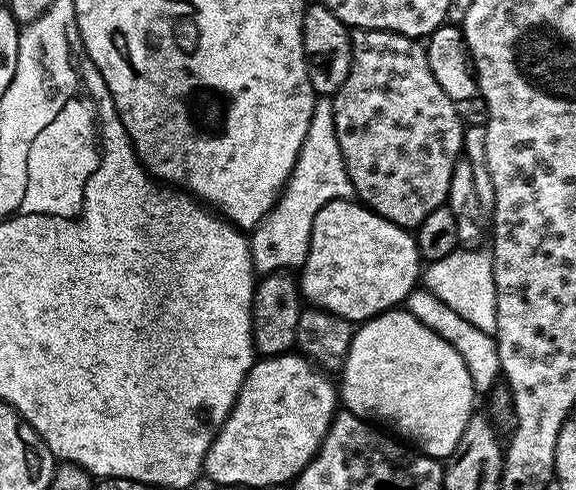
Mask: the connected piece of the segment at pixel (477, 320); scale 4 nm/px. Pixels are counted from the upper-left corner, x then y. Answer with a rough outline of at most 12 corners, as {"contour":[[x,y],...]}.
{"contour":[[458,248],[423,270],[424,289],[497,333],[493,255]]}

